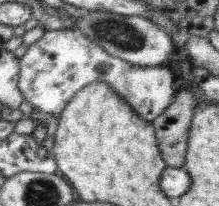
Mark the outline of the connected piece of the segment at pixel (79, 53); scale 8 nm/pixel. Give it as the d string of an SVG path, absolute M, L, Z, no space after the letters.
M80 30L47 31L38 42L31 44L19 58L18 88L33 110L51 114L56 118L83 86L102 82L123 98L140 118L152 122L170 106L176 95L174 78L167 64L136 66L108 54L98 43L88 40Z

